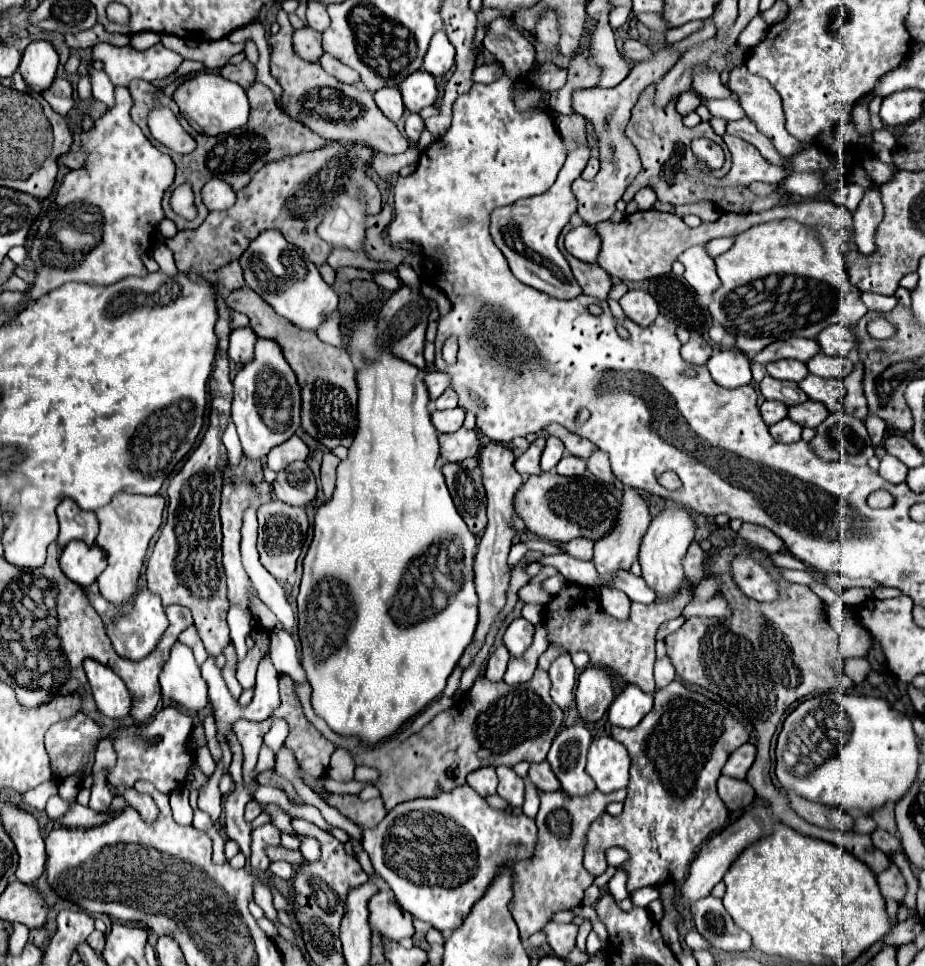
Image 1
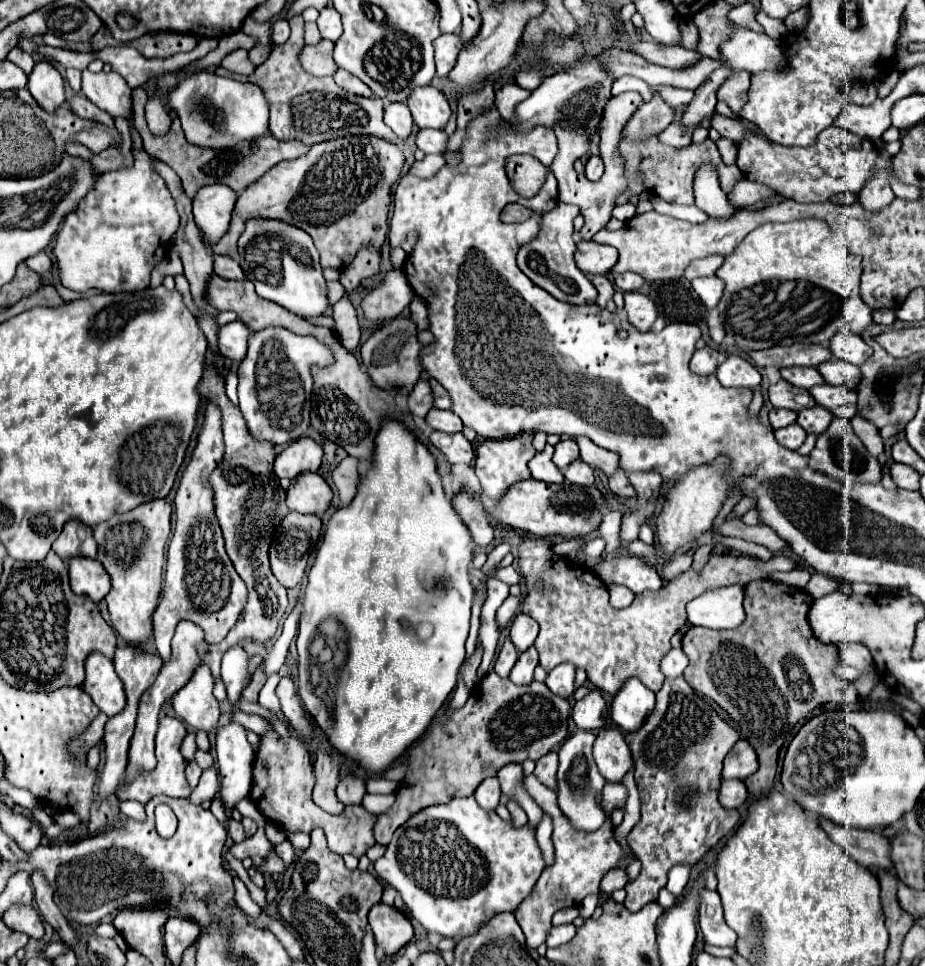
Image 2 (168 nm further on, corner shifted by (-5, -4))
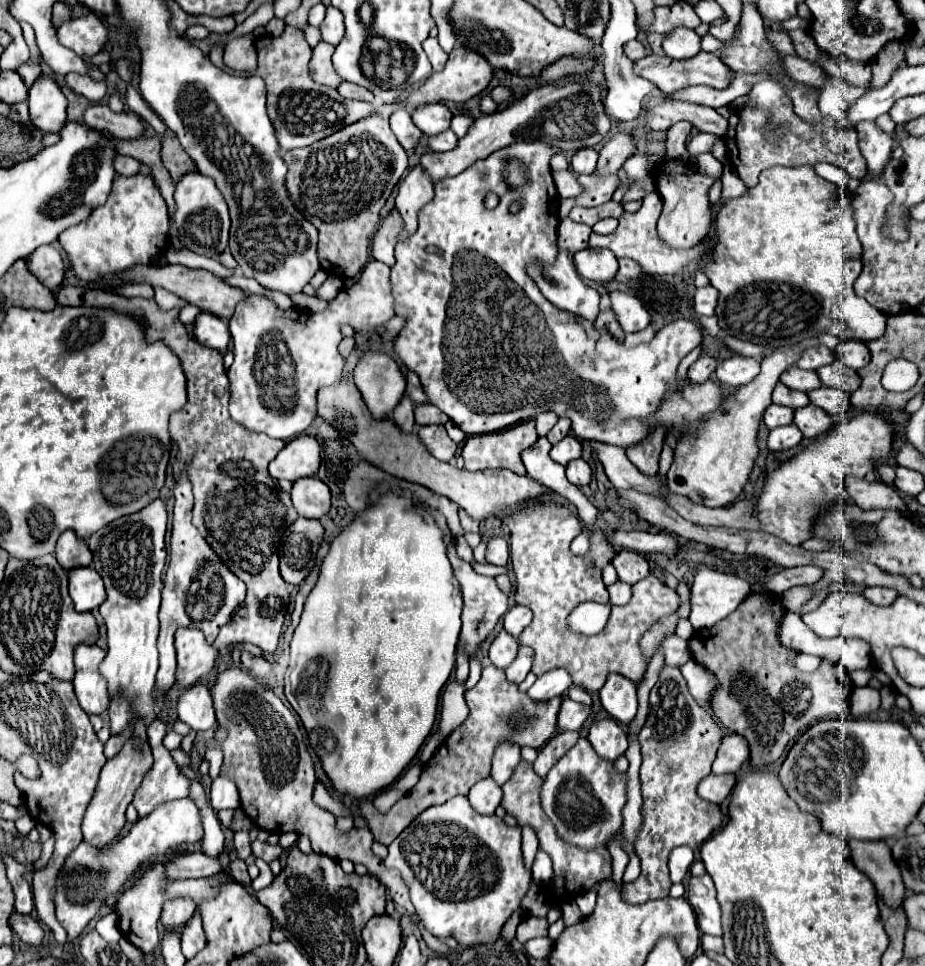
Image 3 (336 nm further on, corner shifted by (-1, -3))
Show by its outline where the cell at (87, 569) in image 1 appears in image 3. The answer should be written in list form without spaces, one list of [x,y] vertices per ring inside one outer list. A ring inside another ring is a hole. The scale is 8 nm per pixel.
[[[93,567],[69,571],[69,593],[77,611],[93,611],[107,599],[103,579]]]

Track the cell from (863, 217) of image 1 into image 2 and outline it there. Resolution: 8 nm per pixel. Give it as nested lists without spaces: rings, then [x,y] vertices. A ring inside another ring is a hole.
[[[877,140],[875,144],[877,144],[877,150],[881,152],[881,160],[877,162],[877,176],[873,176],[873,178],[869,180],[869,184],[865,184],[865,188],[863,188],[863,190],[859,192],[859,196],[857,196],[857,198],[859,198],[859,204],[861,204],[867,212],[871,212],[871,214],[883,210],[885,206],[889,206],[889,204],[895,200],[895,194],[891,192],[889,180],[887,180],[887,178],[889,178],[887,166],[889,166],[891,158],[885,156],[883,150],[881,150],[883,140]]]

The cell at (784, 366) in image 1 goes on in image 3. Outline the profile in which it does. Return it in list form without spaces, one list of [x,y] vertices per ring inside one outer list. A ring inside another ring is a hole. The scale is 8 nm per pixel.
[[[791,367],[781,375],[781,383],[787,385],[789,389],[797,389],[797,391],[811,391],[821,387],[819,375],[815,371],[805,371],[799,367]]]

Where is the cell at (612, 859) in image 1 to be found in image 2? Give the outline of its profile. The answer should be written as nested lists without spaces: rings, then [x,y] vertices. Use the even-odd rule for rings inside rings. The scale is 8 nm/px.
[[[533,774],[525,776],[525,788],[533,796],[533,800],[547,812],[553,820],[553,846],[555,846],[555,862],[543,870],[539,876],[537,884],[533,886],[531,894],[513,910],[513,916],[517,924],[521,926],[527,946],[529,948],[539,948],[545,942],[545,934],[551,928],[551,916],[567,906],[579,906],[587,894],[597,894],[599,892],[599,882],[603,874],[611,868],[617,868],[623,858],[627,864],[635,858],[631,850],[625,850],[613,836],[613,826],[611,826],[611,812],[615,808],[625,806],[627,802],[627,788],[623,784],[605,784],[603,788],[603,798],[601,798],[601,808],[605,810],[607,820],[603,826],[595,832],[581,832],[573,828],[573,824],[563,816],[559,804],[557,804],[557,794],[549,788],[545,788]]]

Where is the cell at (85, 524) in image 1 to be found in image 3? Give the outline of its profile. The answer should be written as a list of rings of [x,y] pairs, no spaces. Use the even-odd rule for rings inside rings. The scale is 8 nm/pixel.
[[[65,531],[57,541],[55,557],[63,569],[77,569],[91,565],[91,551],[83,539],[77,539],[73,531]]]

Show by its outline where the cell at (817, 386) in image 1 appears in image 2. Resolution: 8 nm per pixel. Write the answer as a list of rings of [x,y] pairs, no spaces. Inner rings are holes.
[[[813,386],[809,394],[815,398],[819,406],[825,406],[833,416],[851,420],[857,414],[857,394],[845,386]]]

